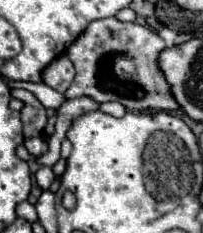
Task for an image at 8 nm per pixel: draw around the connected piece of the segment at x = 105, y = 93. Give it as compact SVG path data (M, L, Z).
M115 17L97 19L65 51L77 71L71 87L65 91L65 97L73 99L87 95L97 103L117 101L127 109L137 111L177 111L179 103L175 101L171 85L159 67L159 53L165 47L165 41L145 25L121 23Z

